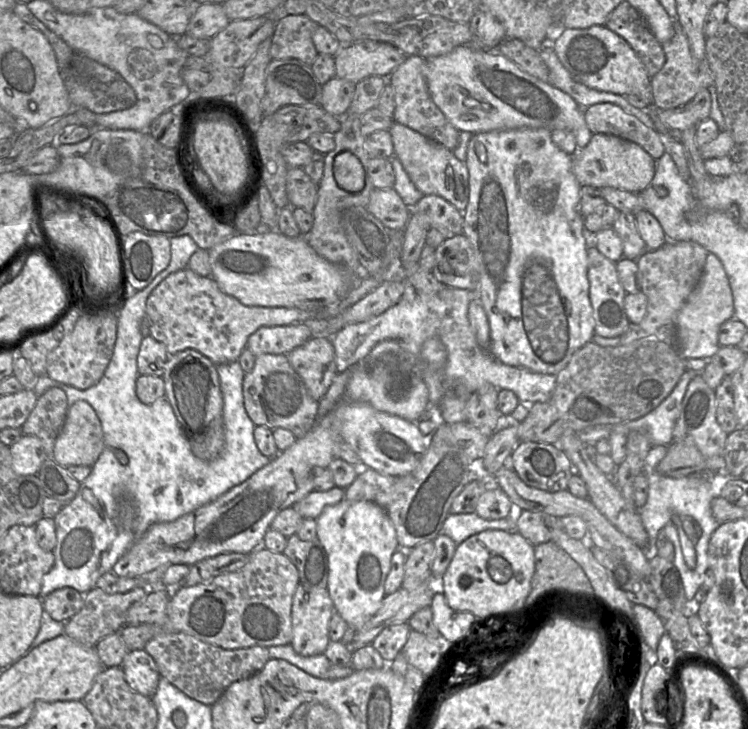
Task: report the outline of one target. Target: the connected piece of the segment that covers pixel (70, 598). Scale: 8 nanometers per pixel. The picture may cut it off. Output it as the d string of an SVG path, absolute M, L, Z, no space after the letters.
M71 587L57 589L43 600L45 616L54 621L66 622L77 614L84 604L84 594Z

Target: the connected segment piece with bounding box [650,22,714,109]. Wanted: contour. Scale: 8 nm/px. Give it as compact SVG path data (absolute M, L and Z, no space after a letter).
M675 22L673 37L661 45L665 53L665 63L657 74L650 77L653 104L657 109L671 109L684 105L691 101L699 90L709 88L714 83L706 59L699 62L693 57L687 36L679 24Z

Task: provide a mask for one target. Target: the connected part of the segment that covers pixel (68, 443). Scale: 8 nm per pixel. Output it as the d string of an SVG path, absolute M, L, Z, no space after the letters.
M76 401L68 408L53 459L64 467L92 467L103 449L104 435L98 415L88 402Z

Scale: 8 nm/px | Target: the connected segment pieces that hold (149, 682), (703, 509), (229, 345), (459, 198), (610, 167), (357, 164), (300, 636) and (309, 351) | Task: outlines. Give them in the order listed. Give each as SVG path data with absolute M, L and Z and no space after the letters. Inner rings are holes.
M144 649L129 651L121 668L132 690L152 698L161 675L154 659Z
M652 445L646 456L643 471L648 480L648 495L643 506L638 508L637 512L642 520L643 526L649 536L649 546L647 552L655 551L655 542L657 533L663 528L667 538L674 547L673 564L677 568L688 601L692 600L696 591L701 587L703 574L709 568L708 565L708 545L713 532L721 524L717 521L711 511L710 503L717 494L718 485L727 479L726 474L717 473L714 475L687 475L681 478L673 478L658 473L657 466L665 457L668 451L667 445ZM673 515L692 516L701 528L701 535L694 545L696 555L696 565L689 568L684 560L682 549L678 537L676 526L671 522Z
M188 267L176 271L169 276L167 276L149 295L146 302L146 315L147 315L147 325L150 330L150 336L152 336L158 342L161 342L165 345L169 355L174 355L185 349L194 349L209 358L214 364L223 364L237 361L246 348L248 338L257 331L260 327L269 327L269 326L285 326L291 324L300 324L306 323L309 320L325 320L333 317L320 317L319 312L325 308L320 308L318 310L303 310L297 308L286 308L286 307L263 307L263 306L246 306L239 302L234 297L224 293L212 277L202 277Z
M393 122L388 131L391 134L394 155L415 187L423 195L440 196L464 212L469 202L468 169L465 162L457 159L442 144L398 122Z
M593 134L588 145L572 155L572 172L581 186L596 189L612 187L631 193L640 193L651 186L655 174L654 160L638 144L607 134Z
M341 151L334 158L333 175L340 188L356 193L365 186L365 170L360 160L349 151Z
M300 582L292 600L292 641L296 653L309 657L324 654L330 643L329 623L334 604L325 589L308 589Z
M311 337L288 353L287 357L303 380L310 396L319 401L338 374L331 338Z

